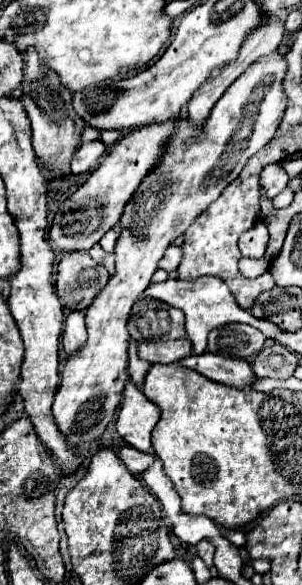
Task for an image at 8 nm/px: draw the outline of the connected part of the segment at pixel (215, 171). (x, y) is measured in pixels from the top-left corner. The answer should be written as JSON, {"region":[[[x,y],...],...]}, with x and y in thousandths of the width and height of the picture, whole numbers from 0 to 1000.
{"region":[[[907,87],[828,111],[722,169],[669,217],[642,214],[623,200],[589,200],[583,221],[523,282],[470,306],[470,316],[457,316],[444,337],[417,347],[397,371],[404,398],[377,422],[384,467],[285,528],[291,586],[265,603],[225,610],[172,692],[179,720],[232,764],[318,754],[404,682],[424,644],[417,621],[430,583],[417,549],[444,515],[497,487],[550,422],[728,337],[748,316],[795,299],[821,272],[907,234],[947,186],[947,166],[934,159],[947,125],[940,91],[947,87]]]}

